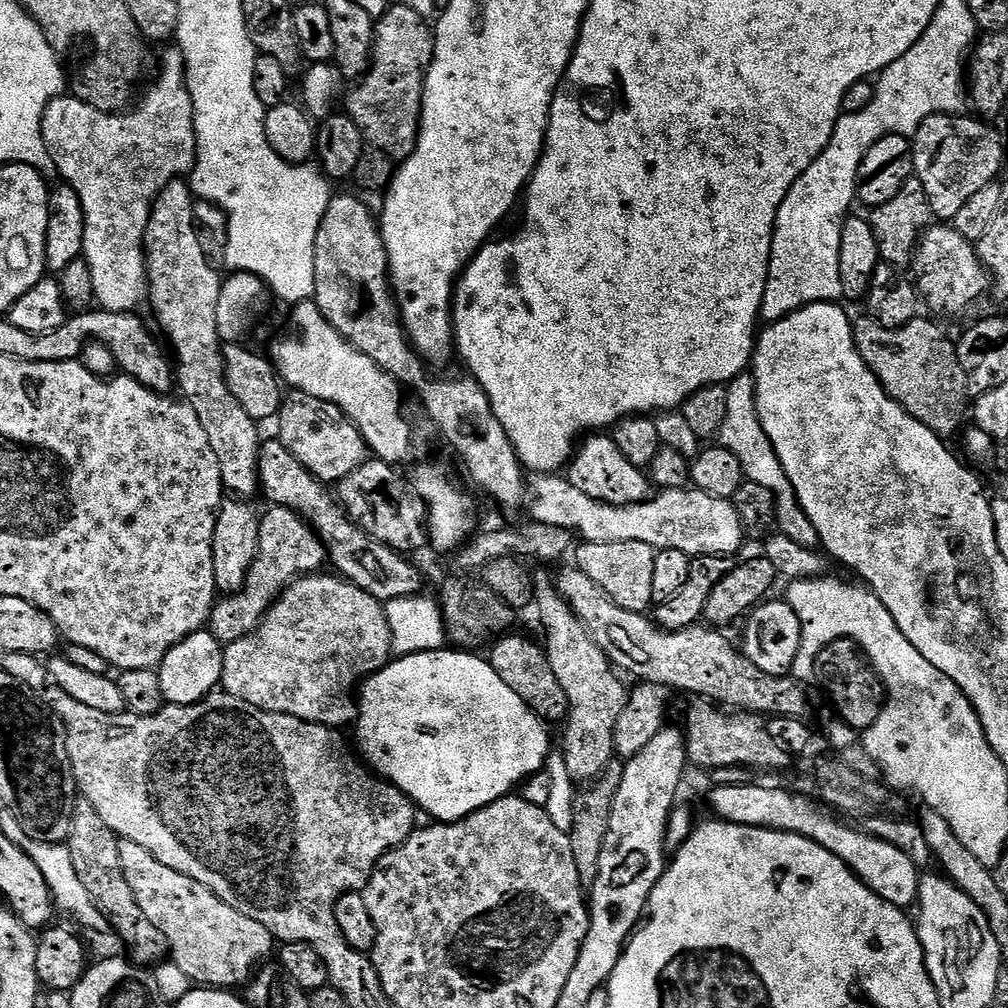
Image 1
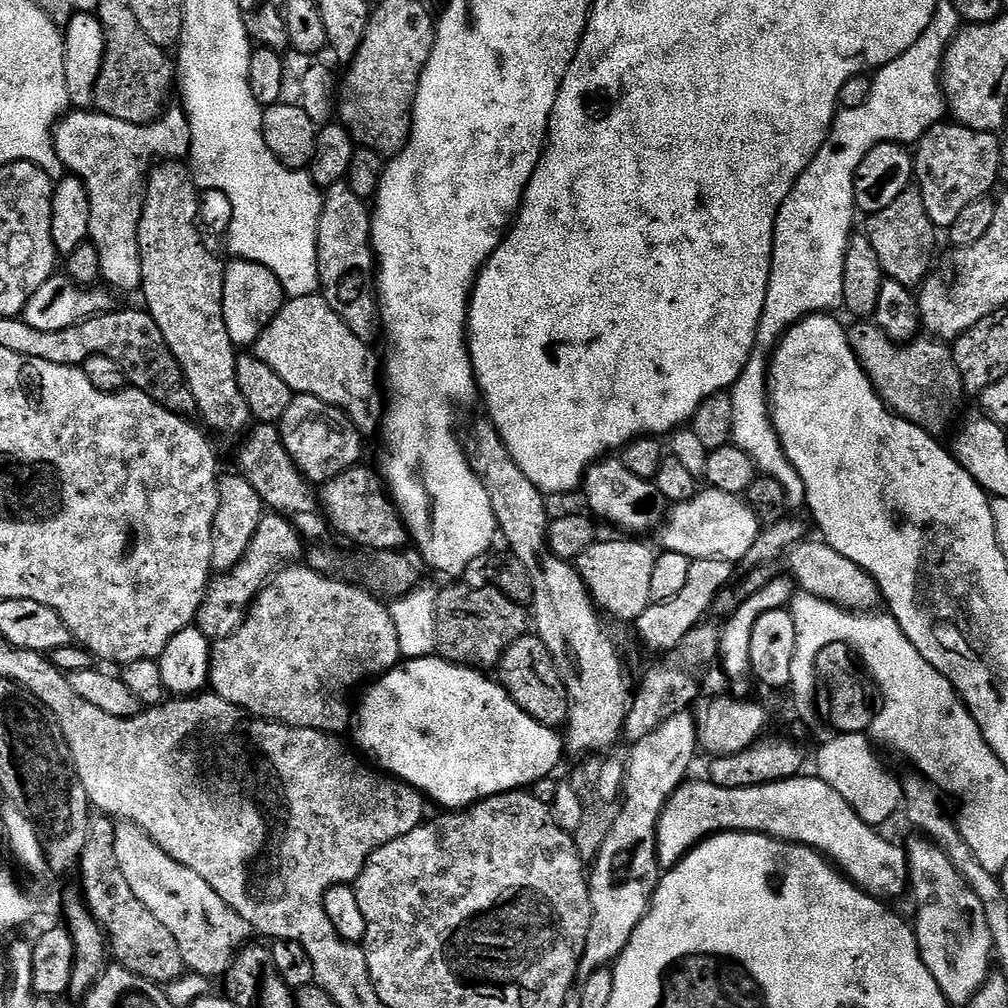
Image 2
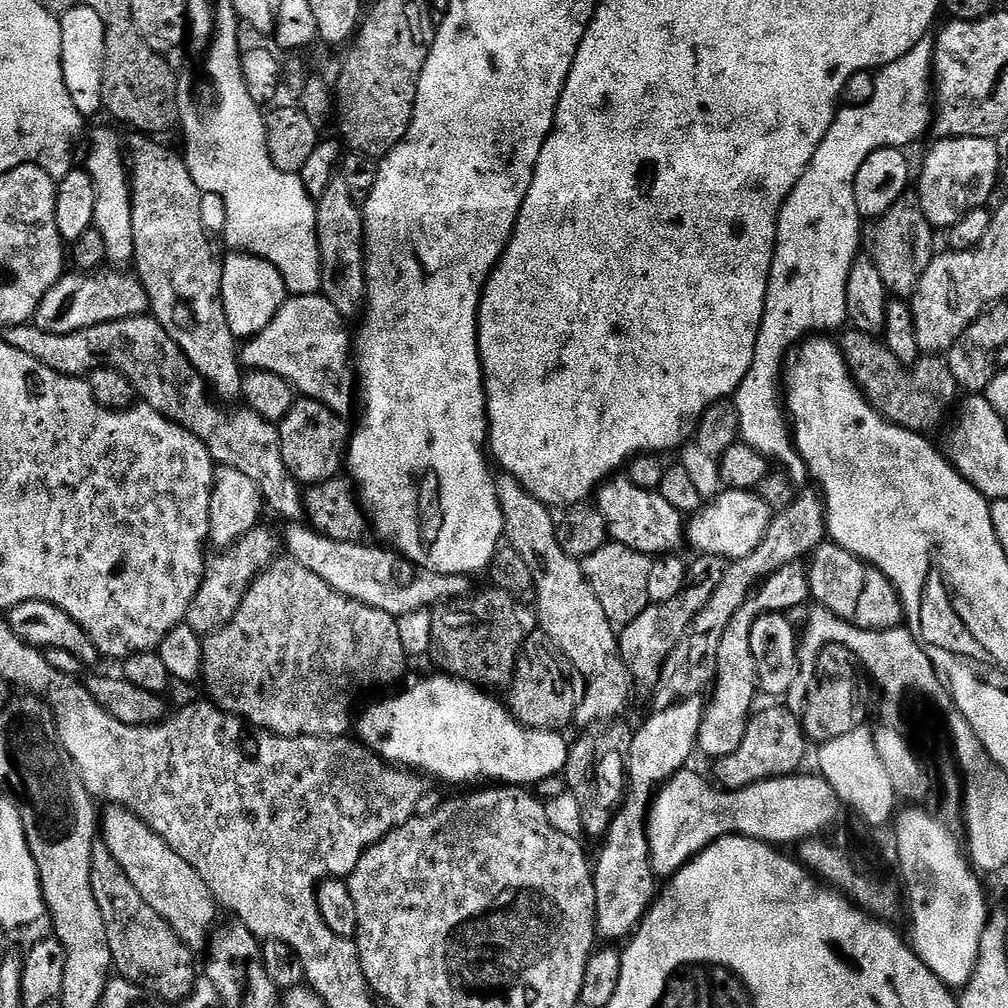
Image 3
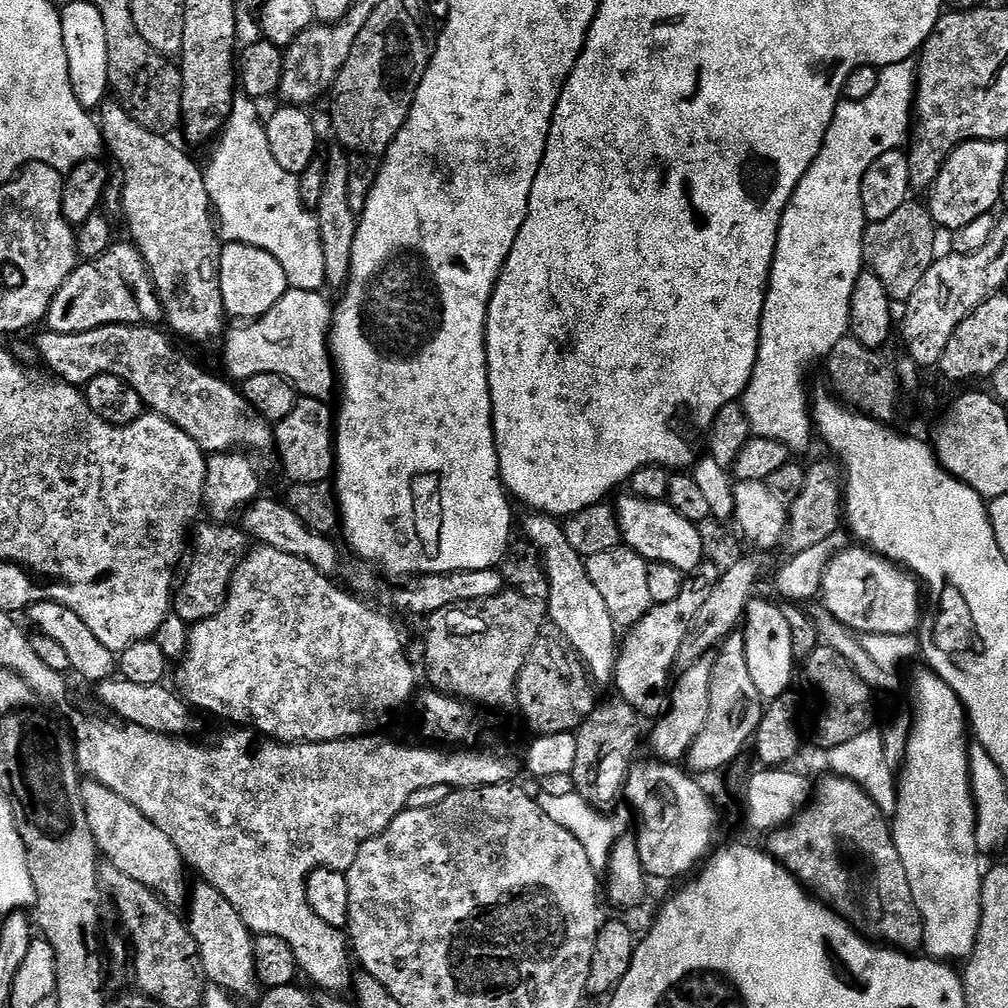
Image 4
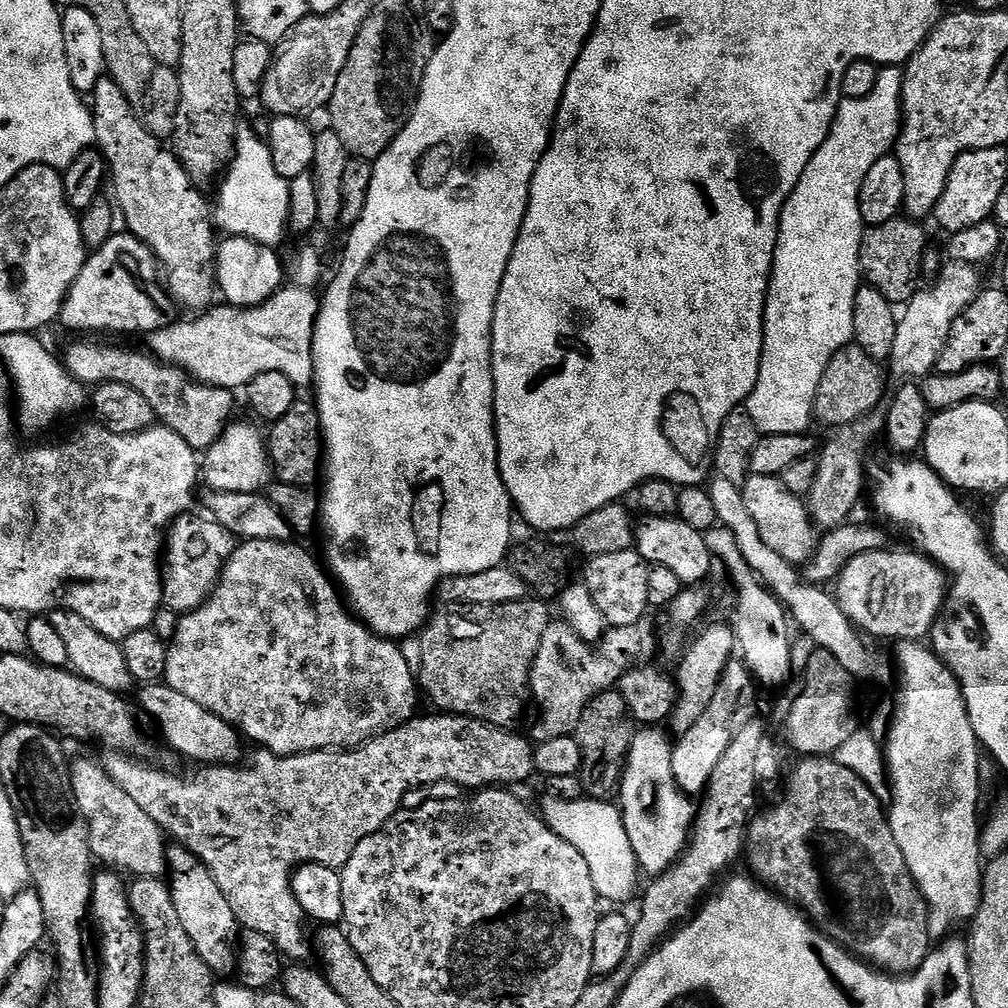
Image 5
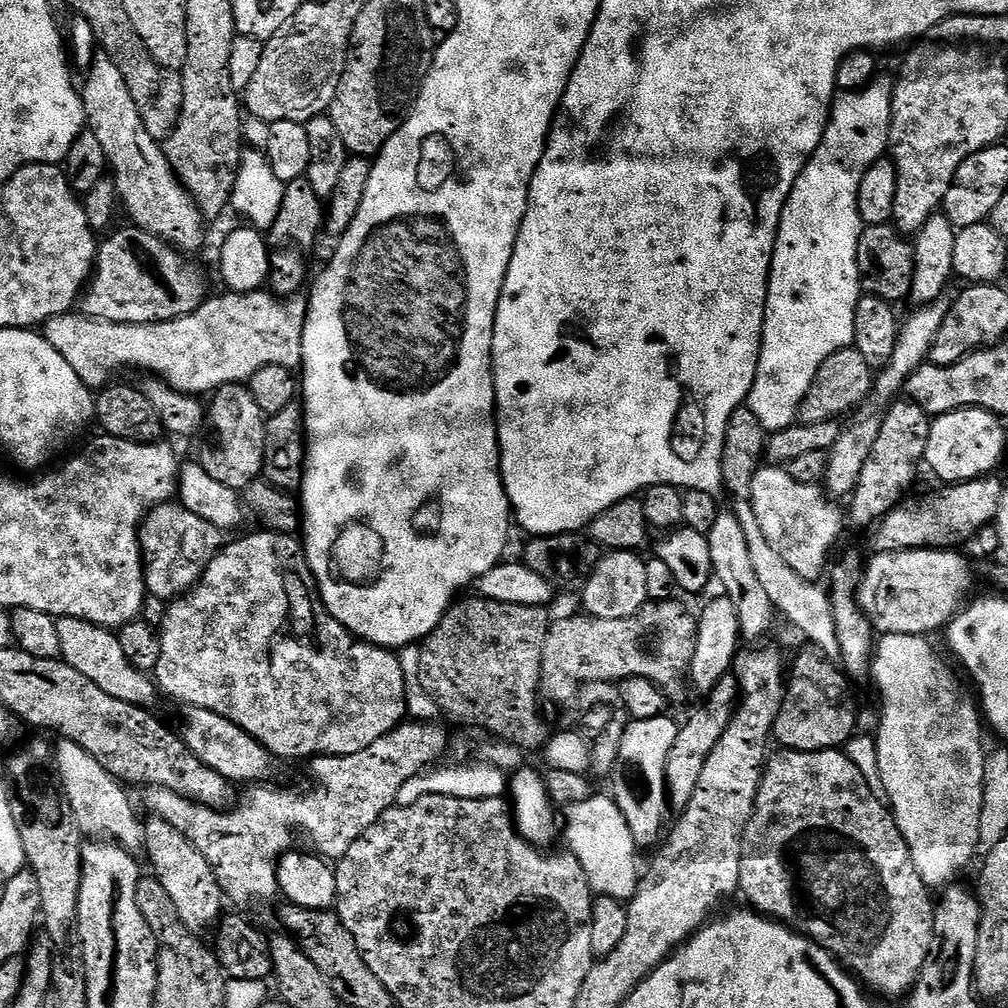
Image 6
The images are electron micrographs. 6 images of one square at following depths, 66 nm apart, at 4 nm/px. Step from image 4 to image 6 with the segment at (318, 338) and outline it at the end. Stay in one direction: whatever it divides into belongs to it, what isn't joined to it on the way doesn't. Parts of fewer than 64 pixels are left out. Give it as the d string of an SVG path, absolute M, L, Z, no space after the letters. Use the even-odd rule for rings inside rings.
M259 290L255 292L233 292L225 291L225 296L209 295L202 306L198 306L196 312L186 314L182 318L174 318L166 322L150 322L149 324L115 324L109 320L95 320L93 316L85 316L77 314L75 311L64 312L60 316L50 318L42 325L42 335L46 338L46 342L50 342L50 346L54 346L54 350L58 350L58 354L62 354L62 358L66 358L66 362L70 362L70 366L74 366L74 374L78 374L78 378L82 378L82 382L88 388L93 390L103 389L105 386L113 383L115 372L120 372L123 368L141 368L142 371L148 372L153 377L159 378L164 383L169 384L174 390L184 392L188 396L197 398L203 397L203 392L212 394L220 387L227 384L244 384L254 374L258 374L258 370L262 370L262 366L286 366L287 368L296 370L304 363L304 327L306 326L306 318L308 317L308 301L303 295L297 294L287 298L277 298L271 291Z

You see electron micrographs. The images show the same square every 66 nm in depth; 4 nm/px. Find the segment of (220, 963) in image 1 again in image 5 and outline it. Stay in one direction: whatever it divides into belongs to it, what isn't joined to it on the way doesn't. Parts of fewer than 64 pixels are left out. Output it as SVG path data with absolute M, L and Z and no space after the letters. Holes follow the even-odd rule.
M80 760L71 765L72 789L76 799L76 809L88 827L88 837L92 847L92 855L101 865L112 870L119 870L132 878L161 879L168 872L168 848L166 833L110 778L103 763L92 760Z

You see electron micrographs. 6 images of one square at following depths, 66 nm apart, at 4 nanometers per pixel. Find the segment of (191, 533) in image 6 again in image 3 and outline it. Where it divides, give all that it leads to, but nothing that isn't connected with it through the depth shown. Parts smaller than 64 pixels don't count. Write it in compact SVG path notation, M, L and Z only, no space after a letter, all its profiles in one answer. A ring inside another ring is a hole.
M257 526L250 530L235 544L217 551L217 556L209 555L204 566L204 581L198 586L198 594L194 594L194 602L190 602L188 619L189 628L201 638L212 632L222 630L238 614L238 606L242 606L242 598L246 590L266 569L271 568L276 555L281 555L282 544L270 529Z

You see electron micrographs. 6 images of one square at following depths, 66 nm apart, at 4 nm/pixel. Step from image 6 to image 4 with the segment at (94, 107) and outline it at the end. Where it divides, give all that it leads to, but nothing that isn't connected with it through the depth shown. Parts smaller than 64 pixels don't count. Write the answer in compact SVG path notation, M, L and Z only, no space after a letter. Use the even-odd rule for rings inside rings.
M118 102L105 103L99 109L98 123L107 155L116 159L116 164L124 175L124 189L120 192L120 200L124 203L124 220L128 223L129 234L132 235L129 236L131 243L135 244L141 258L146 262L149 274L152 275L152 284L160 296L160 304L164 307L164 320L169 324L167 327L177 337L185 336L196 344L203 340L212 340L216 335L219 337L226 328L219 278L222 240L214 227L214 212L208 203L201 169L198 164L196 168L190 157L184 156L178 145L171 144L167 135L151 132L134 122L134 118L130 118L128 111Z

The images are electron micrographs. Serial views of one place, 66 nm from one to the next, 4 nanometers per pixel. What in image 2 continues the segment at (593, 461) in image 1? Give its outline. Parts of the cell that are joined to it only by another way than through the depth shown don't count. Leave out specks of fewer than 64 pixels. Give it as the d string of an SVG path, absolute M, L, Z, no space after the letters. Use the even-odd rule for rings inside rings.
M605 458L597 460L595 464L591 464L588 473L584 475L582 485L582 493L584 492L584 500L588 503L587 511L593 517L606 520L613 524L616 528L621 528L624 534L644 534L647 528L655 529L664 523L666 513L669 511L670 505L667 500L662 498L662 494L658 494L658 486L655 482L646 478L638 478L638 474L630 474L630 470L626 470L626 466L618 458Z

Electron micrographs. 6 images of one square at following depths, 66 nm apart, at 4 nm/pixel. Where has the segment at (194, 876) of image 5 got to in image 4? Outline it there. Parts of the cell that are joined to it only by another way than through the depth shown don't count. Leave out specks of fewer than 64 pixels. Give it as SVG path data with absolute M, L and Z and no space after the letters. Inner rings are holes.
M203 882L191 885L187 908L186 923L198 946L200 968L204 972L205 981L237 1001L255 1001L262 992L262 985L256 978L256 941L246 922L238 918L238 910L234 910L234 906L222 898L215 886Z

